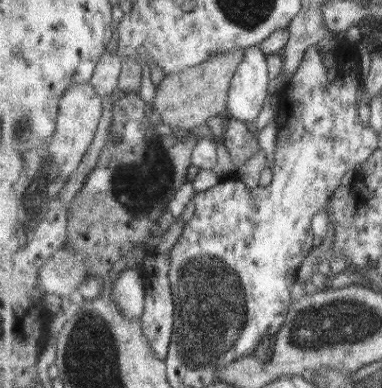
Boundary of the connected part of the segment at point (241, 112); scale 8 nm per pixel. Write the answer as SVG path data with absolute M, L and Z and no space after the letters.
M261 45L246 49L245 60L233 81L227 115L255 124L269 98L271 86L269 56Z

